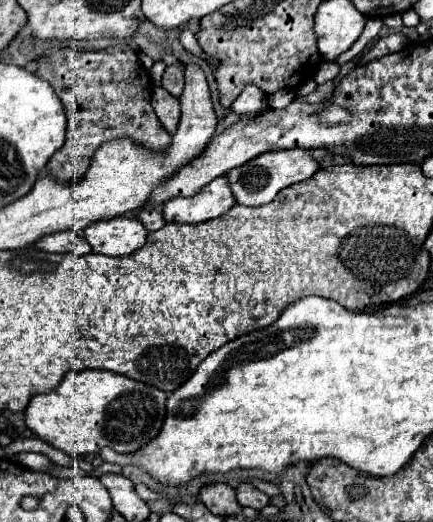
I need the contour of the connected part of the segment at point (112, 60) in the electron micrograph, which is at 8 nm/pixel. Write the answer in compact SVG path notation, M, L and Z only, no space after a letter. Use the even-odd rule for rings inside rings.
M119 44L103 50L79 52L71 48L47 50L39 58L37 76L47 80L69 114L69 128L65 144L51 156L47 172L57 180L77 180L89 166L93 152L101 142L113 138L131 138L153 150L169 144L171 136L161 126L151 108L151 78L131 46Z

